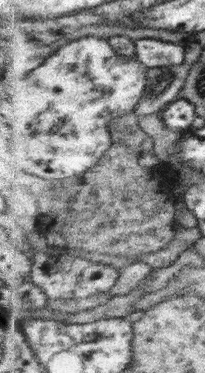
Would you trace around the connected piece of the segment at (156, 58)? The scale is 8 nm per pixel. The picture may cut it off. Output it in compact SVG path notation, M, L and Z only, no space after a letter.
M144 34L137 41L139 60L148 68L182 65L187 60L185 45L151 38Z

